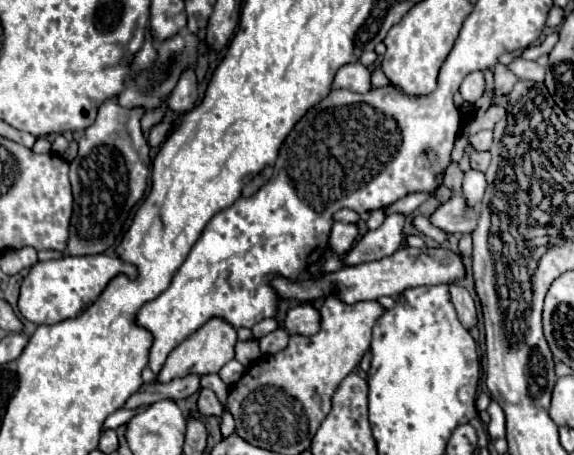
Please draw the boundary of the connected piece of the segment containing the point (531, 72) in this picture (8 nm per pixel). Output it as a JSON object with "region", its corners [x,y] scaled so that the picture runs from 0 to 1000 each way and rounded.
{"region":[[[901,121],[887,143],[883,152],[890,152],[901,169],[908,174],[925,174],[925,178],[946,178],[949,169],[949,152],[936,138],[936,134],[918,134],[911,130],[908,121]]]}

